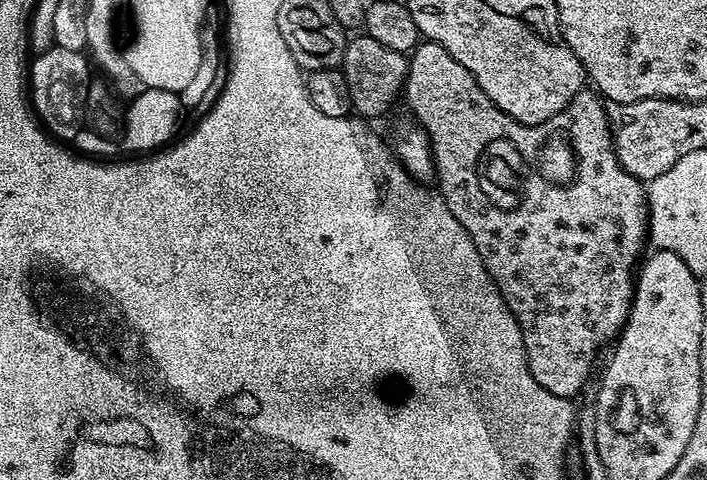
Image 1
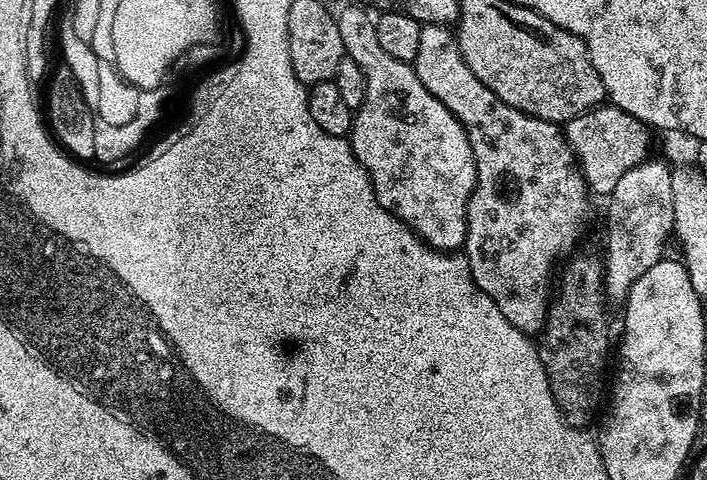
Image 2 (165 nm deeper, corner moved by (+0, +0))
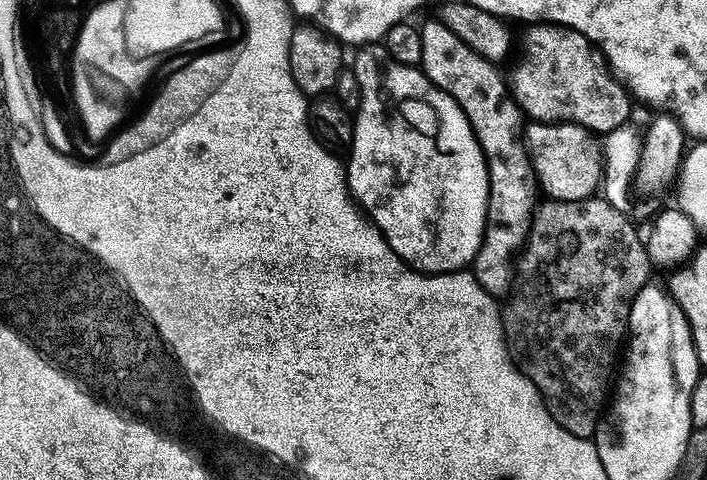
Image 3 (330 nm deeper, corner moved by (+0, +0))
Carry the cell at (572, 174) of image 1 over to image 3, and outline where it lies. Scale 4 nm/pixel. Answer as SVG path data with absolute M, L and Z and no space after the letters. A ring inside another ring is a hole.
M432 18L425 24L419 25L420 37L422 38L422 58L419 67L466 114L478 142L482 146L482 154L488 163L488 213L486 214L486 226L484 227L484 237L482 246L478 250L475 260L472 261L471 271L476 273L476 280L487 292L497 298L503 297L511 289L514 279L514 265L518 259L518 253L524 247L524 239L528 237L528 227L532 224L532 214L538 207L538 181L536 173L532 171L532 162L525 145L521 143L518 137L522 132L522 113L520 105L512 98L509 85L500 77L500 72L495 63L482 54L470 50L450 26L443 24L438 18Z

